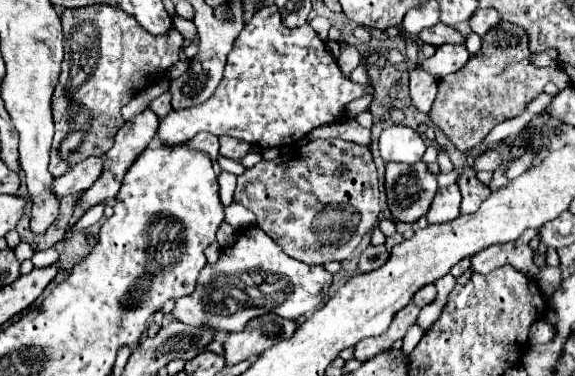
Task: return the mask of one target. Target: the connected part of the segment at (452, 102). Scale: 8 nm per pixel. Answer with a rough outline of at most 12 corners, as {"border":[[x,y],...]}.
{"border":[[502,20],[438,82],[430,120],[460,152],[550,82]]}

